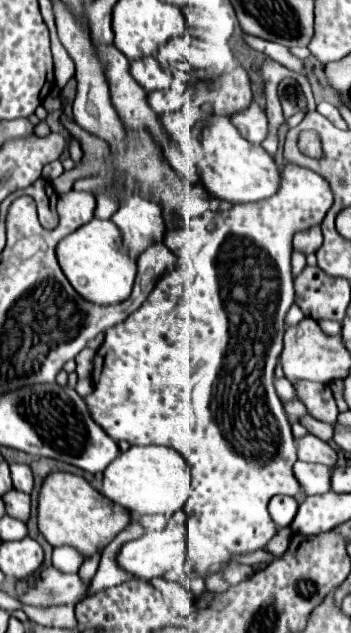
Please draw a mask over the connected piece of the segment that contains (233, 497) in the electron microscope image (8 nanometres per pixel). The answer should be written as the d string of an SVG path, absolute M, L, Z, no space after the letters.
M288 162L288 166L282 170L282 182L280 192L276 196L270 196L268 200L252 202L252 204L238 204L228 212L204 212L198 218L192 218L184 228L168 230L166 232L166 244L176 254L176 268L168 270L160 276L154 290L148 294L146 302L132 312L122 324L116 324L108 328L104 344L96 352L96 368L92 374L94 390L84 398L92 420L116 442L126 440L132 446L148 446L148 444L160 444L170 446L178 450L192 468L192 492L184 506L184 512L188 518L196 518L198 528L202 534L218 540L224 544L234 556L250 554L256 550L262 550L278 532L274 520L268 514L268 502L276 494L290 494L298 496L300 488L292 474L292 466L296 462L296 446L290 430L290 422L286 418L284 406L276 394L274 388L274 368L282 352L282 338L284 338L284 320L288 308L294 304L294 284L292 284L292 266L290 266L290 254L292 254L292 236L296 230L306 230L314 224L320 224L330 210L334 202L334 194L330 184L314 170Z

